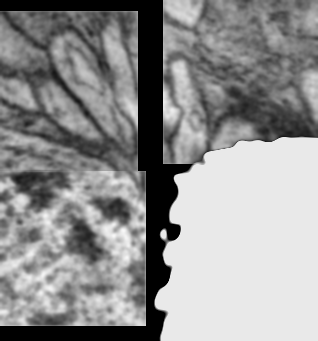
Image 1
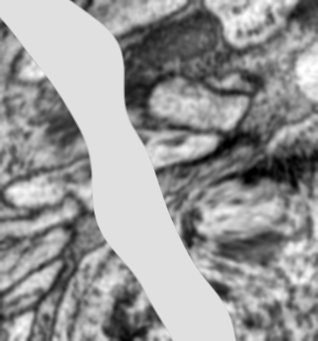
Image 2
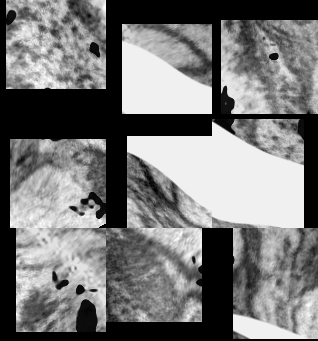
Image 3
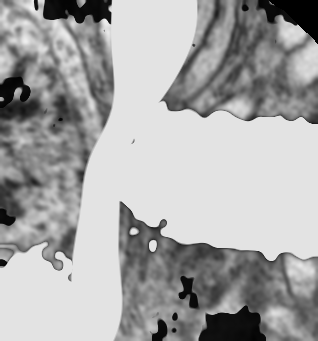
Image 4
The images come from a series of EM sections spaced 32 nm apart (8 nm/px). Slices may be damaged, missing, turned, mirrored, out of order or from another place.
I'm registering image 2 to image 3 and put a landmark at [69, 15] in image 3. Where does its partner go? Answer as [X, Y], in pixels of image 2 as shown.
[272, 265]

